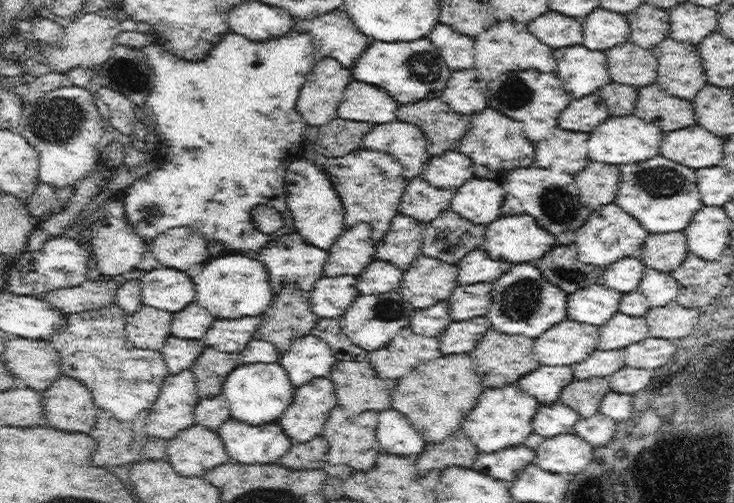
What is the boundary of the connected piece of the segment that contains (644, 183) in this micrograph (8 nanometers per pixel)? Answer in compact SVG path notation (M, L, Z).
M658 154L648 161L641 160L620 167L620 186L615 204L631 214L649 233L676 233L684 231L703 208L697 187L695 169L668 160Z

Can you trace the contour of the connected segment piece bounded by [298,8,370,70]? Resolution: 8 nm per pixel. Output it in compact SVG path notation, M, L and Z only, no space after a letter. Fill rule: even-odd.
M342 8L316 18L299 19L299 28L307 30L319 57L334 58L345 69L355 66L370 40L356 30L350 15Z

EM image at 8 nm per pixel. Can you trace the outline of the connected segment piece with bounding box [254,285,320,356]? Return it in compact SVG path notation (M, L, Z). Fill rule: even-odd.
M298 285L284 286L284 290L276 296L276 302L272 302L272 306L262 314L262 324L254 334L254 338L270 341L282 356L288 354L293 341L312 335L312 330L318 324L318 320L320 317L316 316L316 313L311 309L308 293L300 289Z

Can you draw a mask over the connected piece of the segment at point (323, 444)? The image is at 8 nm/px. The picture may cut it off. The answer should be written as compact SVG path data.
M314 438L312 442L291 445L278 462L294 470L320 469L327 462L324 458L326 452L328 442L324 438Z

